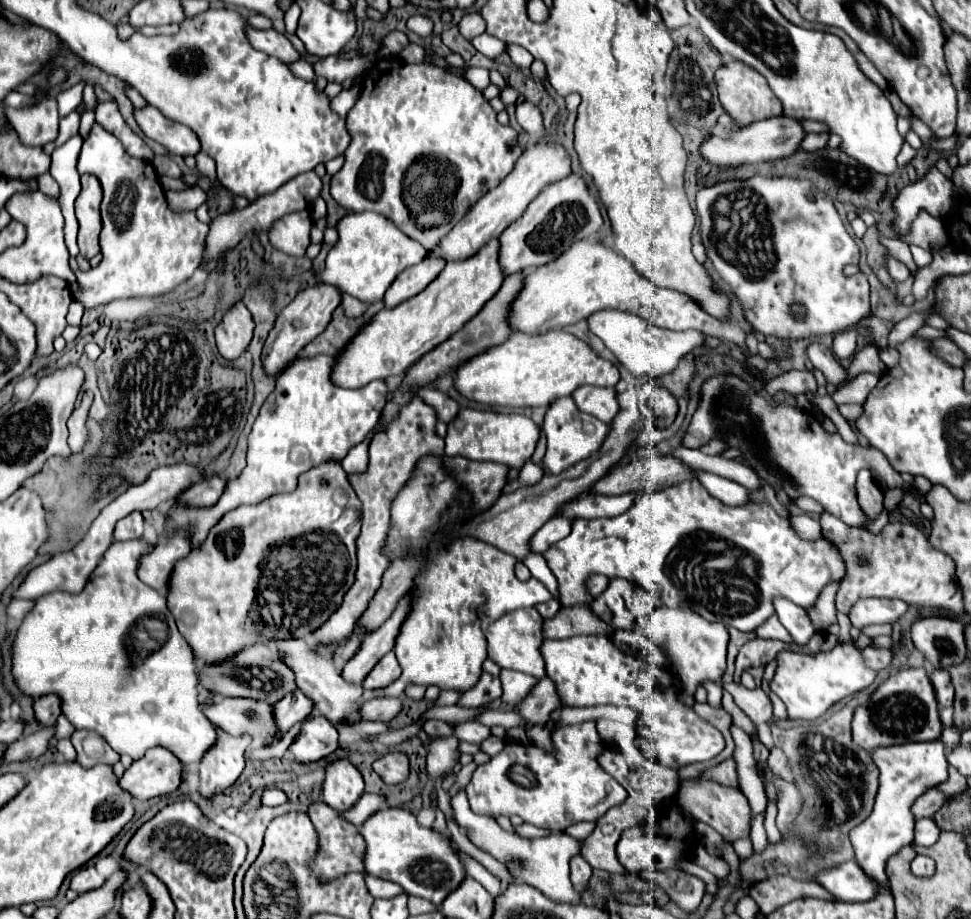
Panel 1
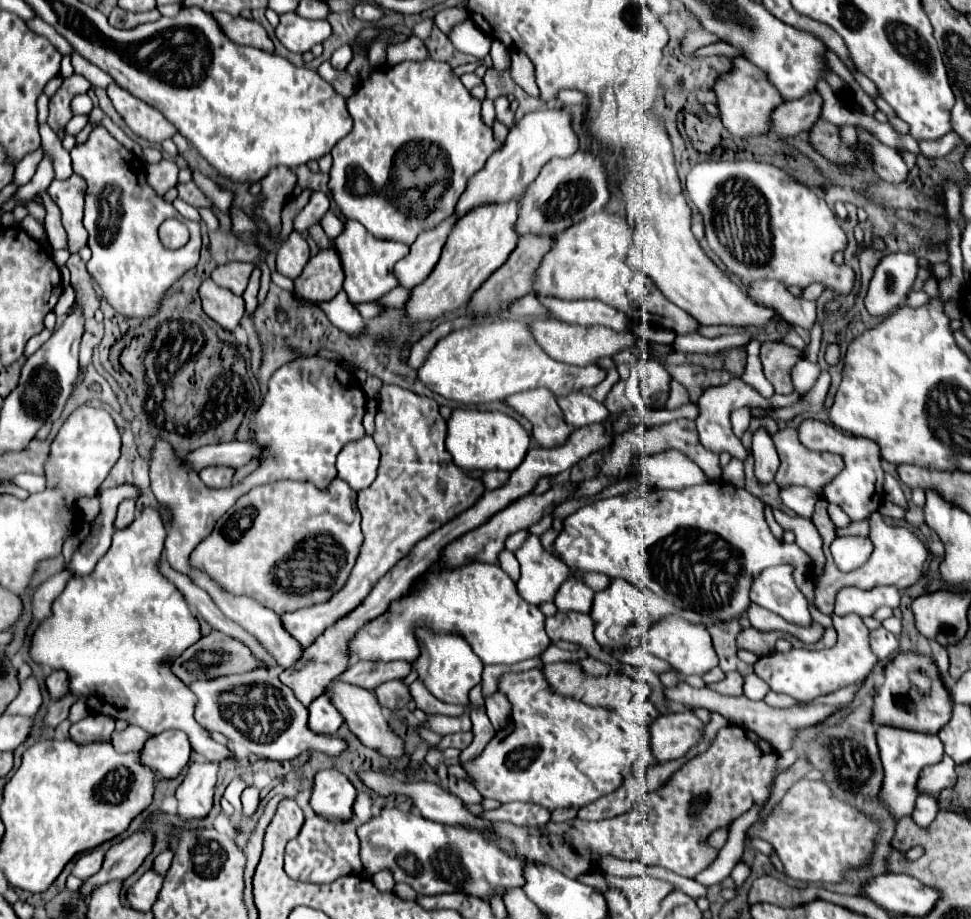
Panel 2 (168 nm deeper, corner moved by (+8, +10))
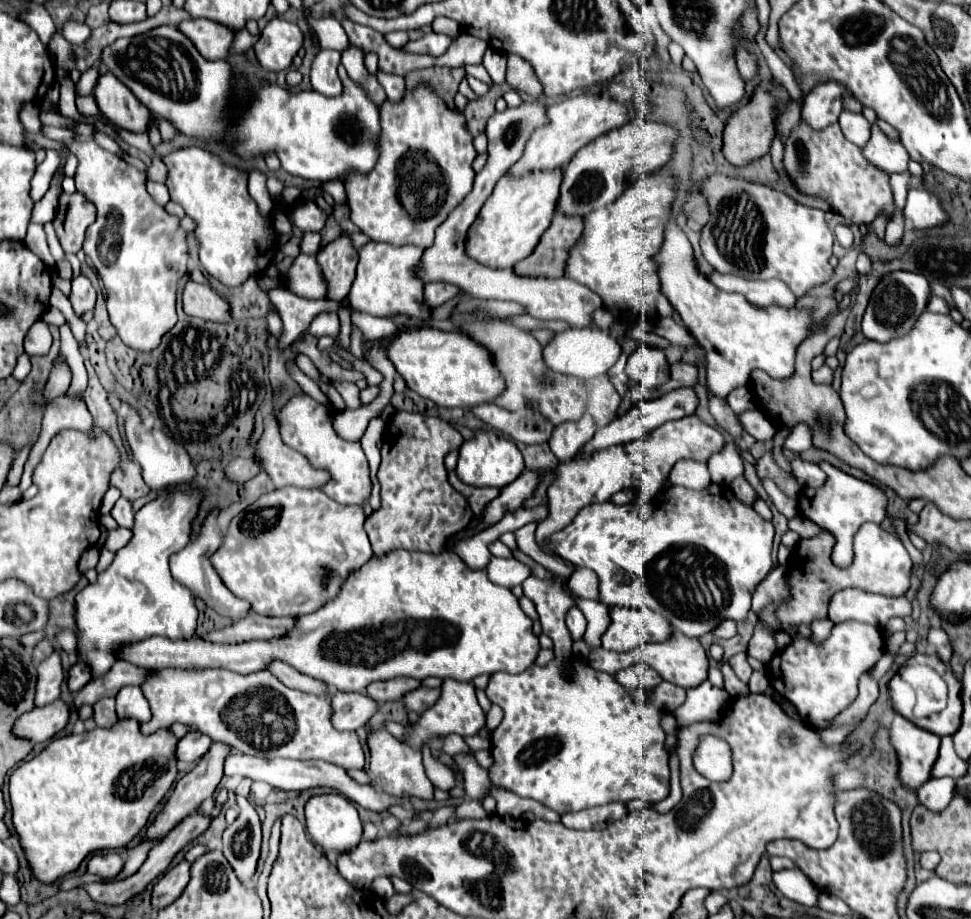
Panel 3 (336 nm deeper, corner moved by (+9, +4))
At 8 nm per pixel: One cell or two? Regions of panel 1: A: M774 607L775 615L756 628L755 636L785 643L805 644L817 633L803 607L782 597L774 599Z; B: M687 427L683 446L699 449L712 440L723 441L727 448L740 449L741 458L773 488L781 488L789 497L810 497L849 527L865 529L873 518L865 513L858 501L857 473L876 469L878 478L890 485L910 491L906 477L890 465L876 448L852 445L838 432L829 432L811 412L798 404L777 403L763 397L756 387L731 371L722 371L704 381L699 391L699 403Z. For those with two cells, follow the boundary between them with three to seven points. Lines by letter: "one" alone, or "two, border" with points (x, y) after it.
A: two, border (776, 614), (779, 622), (793, 641)
B: one

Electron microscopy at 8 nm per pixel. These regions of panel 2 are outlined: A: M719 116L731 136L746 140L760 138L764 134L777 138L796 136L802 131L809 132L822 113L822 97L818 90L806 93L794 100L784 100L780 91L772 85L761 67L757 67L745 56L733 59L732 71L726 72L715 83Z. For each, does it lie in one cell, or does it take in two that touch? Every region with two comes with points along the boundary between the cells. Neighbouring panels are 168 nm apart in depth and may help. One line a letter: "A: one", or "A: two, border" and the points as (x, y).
A: two, border (785, 100), (770, 115), (770, 134)

